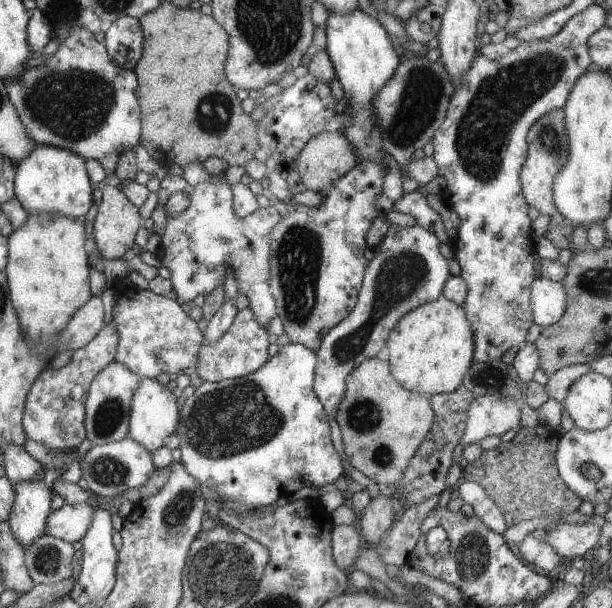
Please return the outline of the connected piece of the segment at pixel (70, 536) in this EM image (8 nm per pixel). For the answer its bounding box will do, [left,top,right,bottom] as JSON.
[44,503,93,544]

